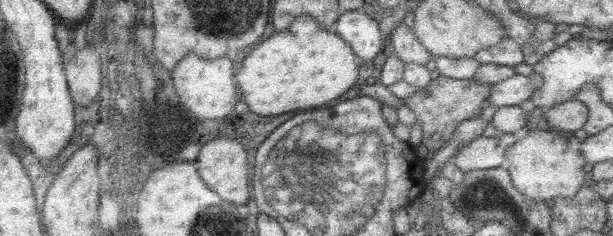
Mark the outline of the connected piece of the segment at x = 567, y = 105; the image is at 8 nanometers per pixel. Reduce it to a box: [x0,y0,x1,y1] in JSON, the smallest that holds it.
[543,99,587,134]

